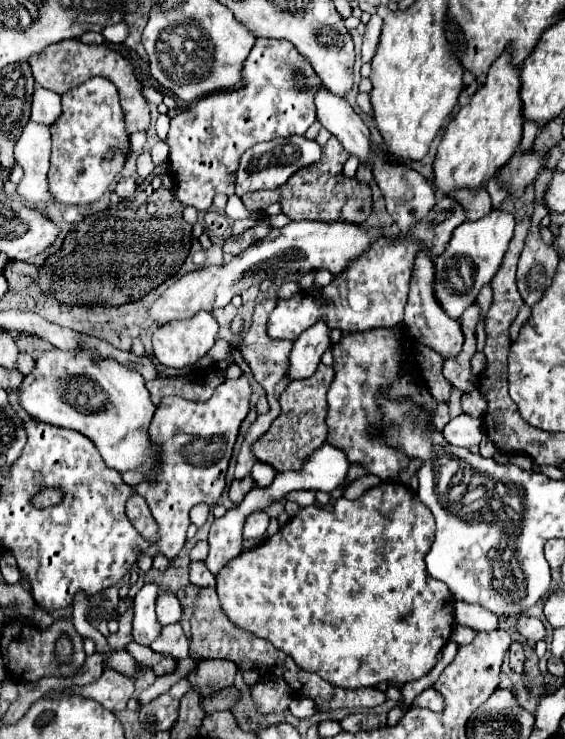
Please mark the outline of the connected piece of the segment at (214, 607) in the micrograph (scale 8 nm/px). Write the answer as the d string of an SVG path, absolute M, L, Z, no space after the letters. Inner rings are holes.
M202 589L200 595L196 597L196 609L190 619L192 623L192 639L190 639L190 657L200 657L200 659L230 659L234 661L242 673L244 681L254 685L258 683L258 677L262 675L272 675L284 679L294 691L300 691L302 695L314 699L318 711L328 713L334 709L352 709L352 707L376 707L386 703L386 693L376 689L376 687L366 687L366 689L344 689L344 687L334 687L332 683L324 683L314 671L302 671L302 667L294 665L294 659L286 655L284 651L278 651L270 641L258 639L256 635L250 635L250 631L242 631L226 619L222 611L222 603L216 595L214 589Z

